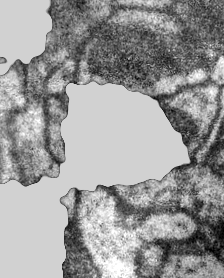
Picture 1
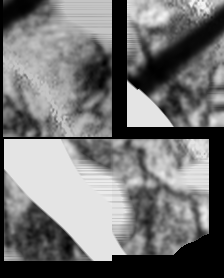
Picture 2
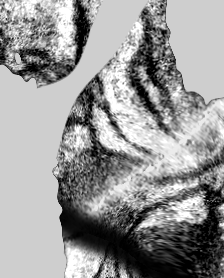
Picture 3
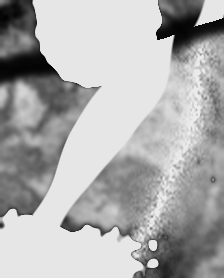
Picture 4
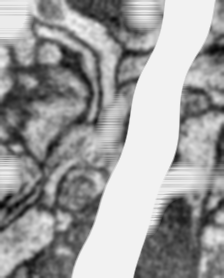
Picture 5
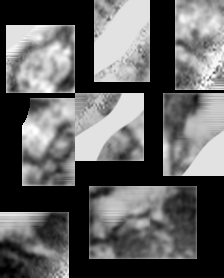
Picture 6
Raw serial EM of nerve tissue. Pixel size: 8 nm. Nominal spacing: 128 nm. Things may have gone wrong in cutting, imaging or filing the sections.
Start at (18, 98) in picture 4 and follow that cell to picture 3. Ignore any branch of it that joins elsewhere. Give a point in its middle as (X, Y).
(77, 180)

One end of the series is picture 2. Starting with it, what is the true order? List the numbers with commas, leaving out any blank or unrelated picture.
2, 5, 3, 6, 1, 4

